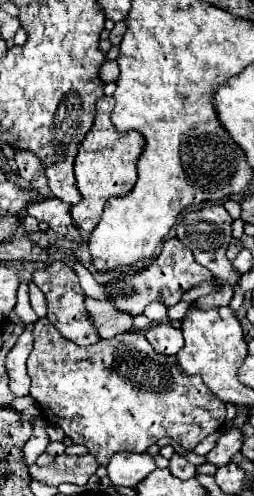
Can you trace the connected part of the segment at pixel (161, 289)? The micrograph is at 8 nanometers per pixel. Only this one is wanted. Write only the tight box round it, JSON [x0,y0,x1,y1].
[106,238,212,318]

